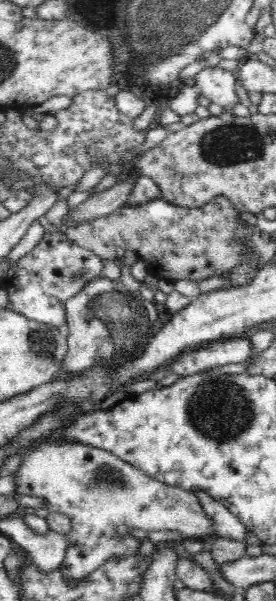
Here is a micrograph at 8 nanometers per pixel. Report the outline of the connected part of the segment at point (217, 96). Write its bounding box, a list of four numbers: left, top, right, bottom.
[195,67,239,112]

